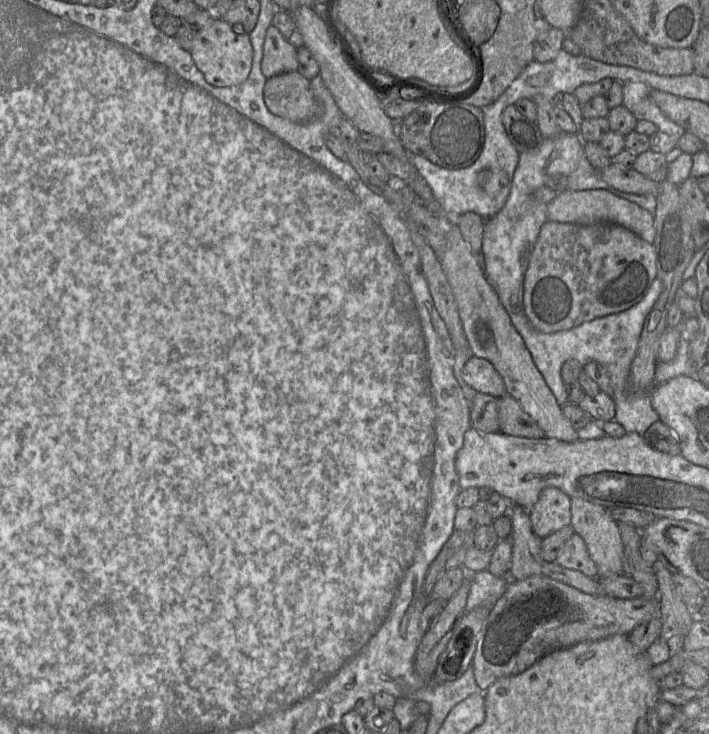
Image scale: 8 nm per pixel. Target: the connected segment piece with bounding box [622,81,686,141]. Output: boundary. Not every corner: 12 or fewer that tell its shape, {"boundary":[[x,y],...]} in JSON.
{"boundary":[[644,82],[623,84],[623,105],[675,141],[686,132],[650,99]]}

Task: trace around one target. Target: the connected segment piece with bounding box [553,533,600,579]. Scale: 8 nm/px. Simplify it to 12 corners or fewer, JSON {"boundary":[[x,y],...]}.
{"boundary":[[576,533],[559,549],[553,562],[600,577],[586,544]]}

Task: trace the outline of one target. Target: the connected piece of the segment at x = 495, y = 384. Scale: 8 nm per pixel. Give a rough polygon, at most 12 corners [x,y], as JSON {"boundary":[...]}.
{"boundary":[[475,355],[461,377],[477,392],[506,394],[494,366]]}

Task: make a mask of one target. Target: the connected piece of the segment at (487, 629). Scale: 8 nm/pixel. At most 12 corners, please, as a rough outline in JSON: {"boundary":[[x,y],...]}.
{"boundary":[[511,580],[472,667],[486,691],[552,651],[659,618],[657,598]]}

